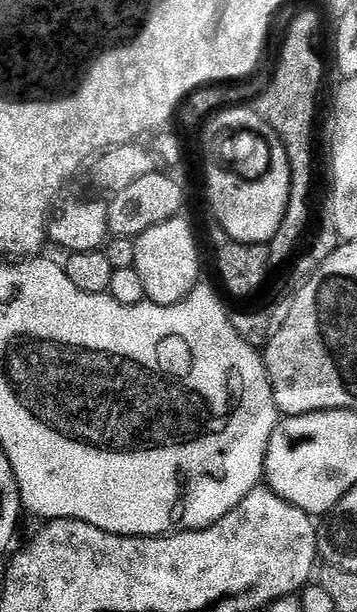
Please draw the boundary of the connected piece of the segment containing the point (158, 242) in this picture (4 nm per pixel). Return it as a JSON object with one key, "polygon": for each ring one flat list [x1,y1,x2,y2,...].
{"polygon":[[185,216,160,222,155,228,147,228,135,240,135,260,132,267,143,280,145,297,156,306,174,306,186,298,202,281,201,254,197,251,197,238]]}

